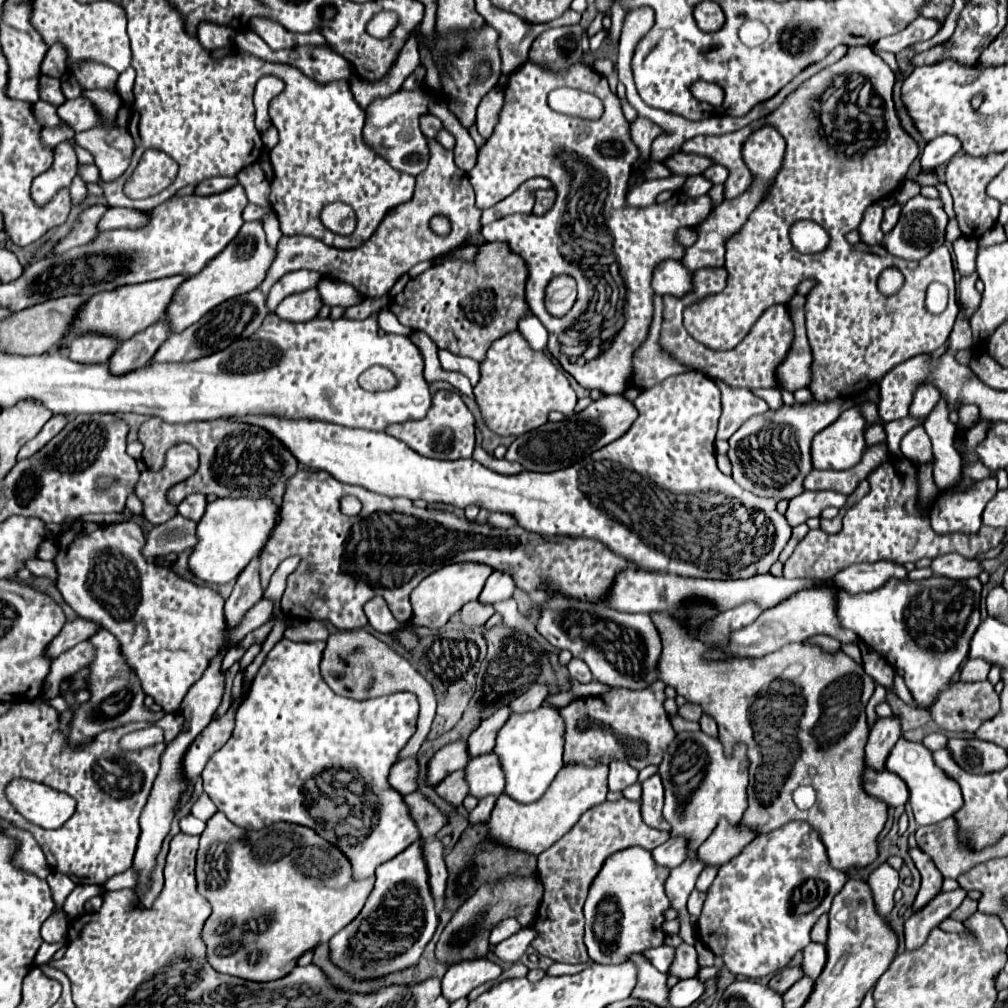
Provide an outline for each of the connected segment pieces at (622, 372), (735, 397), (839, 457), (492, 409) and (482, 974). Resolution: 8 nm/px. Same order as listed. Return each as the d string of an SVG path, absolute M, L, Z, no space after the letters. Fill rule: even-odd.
M527 60L519 70L511 74L509 84L505 86L505 96L507 96L507 104L501 110L499 124L495 126L493 134L485 140L485 144L479 148L479 162L469 172L469 180L477 194L477 206L481 210L491 208L493 204L513 194L523 182L537 176L543 176L553 182L553 188L557 190L557 200L553 204L553 210L549 210L545 216L509 214L487 224L481 232L487 242L505 242L509 250L519 254L527 264L529 270L527 288L525 288L527 306L547 328L549 332L547 350L553 354L553 358L559 360L563 370L569 372L577 380L577 384L587 390L597 388L603 394L623 394L627 388L631 388L629 382L633 376L633 354L645 342L653 320L653 296L655 296L651 288L653 270L663 260L683 258L685 246L677 242L677 230L686 226L697 228L711 214L713 202L709 194L691 198L683 190L679 190L667 202L647 206L641 210L627 204L629 170L633 170L635 162L639 160L639 148L629 136L629 122L621 112L617 96L609 90L607 78L593 72L583 62L571 64L565 74L555 74L553 70L547 70ZM559 86L569 86L589 94L599 94L599 100L603 102L605 108L603 116L597 120L583 120L551 110L547 104L547 94ZM567 198L569 198L569 208L573 208L573 218L569 220L567 220ZM559 274L569 274L577 280L579 296L575 306L563 318L551 318L551 314L547 314L543 304L545 286L553 276ZM597 298L599 298L599 314L597 310L591 312L591 308L597 304ZM593 340L599 340L599 356L587 360L585 352L591 348Z
M715 381L715 383L721 388L721 394L723 394L723 414L719 420L717 438L729 440L731 434L737 432L745 420L769 410L765 400L757 398L755 394L743 388L731 388L721 381Z
M859 406L845 410L835 424L813 438L813 466L819 470L849 470L859 464L865 452L865 428L867 420Z
M509 332L491 344L485 362L481 364L481 380L473 388L473 394L481 408L483 418L487 420L487 426L499 436L521 436L545 424L549 412L557 410L561 414L573 414L577 404L577 396L569 386L569 380L565 378L565 374L557 366L553 366L553 362L547 358L545 352L533 350L519 332Z
M489 958L479 960L461 960L449 966L443 976L443 996L453 1002L467 996L473 988L487 980L495 980L501 974L501 966Z

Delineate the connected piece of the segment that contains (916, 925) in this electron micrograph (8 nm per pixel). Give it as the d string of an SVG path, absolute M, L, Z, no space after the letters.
M963 888L953 892L939 892L925 908L913 912L905 920L905 948L919 948L927 940L927 934L939 926L941 920L949 918L949 914L963 902L965 896L967 892Z

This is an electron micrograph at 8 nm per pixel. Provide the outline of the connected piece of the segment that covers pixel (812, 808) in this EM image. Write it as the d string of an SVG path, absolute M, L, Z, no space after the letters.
M652 612L650 616L663 642L659 680L673 686L687 702L701 704L703 712L717 720L719 738L727 752L731 752L737 742L747 744L751 782L749 808L745 810L741 822L757 828L759 834L765 834L787 822L803 820L819 832L833 868L849 874L851 870L869 866L879 854L877 836L887 820L887 804L875 796L869 796L861 784L865 770L863 746L869 734L865 722L865 704L875 690L875 680L863 670L863 666L849 658L843 650L831 654L807 642L783 646L767 658L703 662L703 650L707 650L707 646L697 636L691 636L685 624L661 612Z

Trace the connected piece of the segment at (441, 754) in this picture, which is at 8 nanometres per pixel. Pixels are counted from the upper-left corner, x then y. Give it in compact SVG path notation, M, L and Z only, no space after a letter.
M451 742L443 746L439 752L429 762L429 774L427 782L429 784L439 784L447 774L465 768L469 762L469 752L467 752L467 742Z

